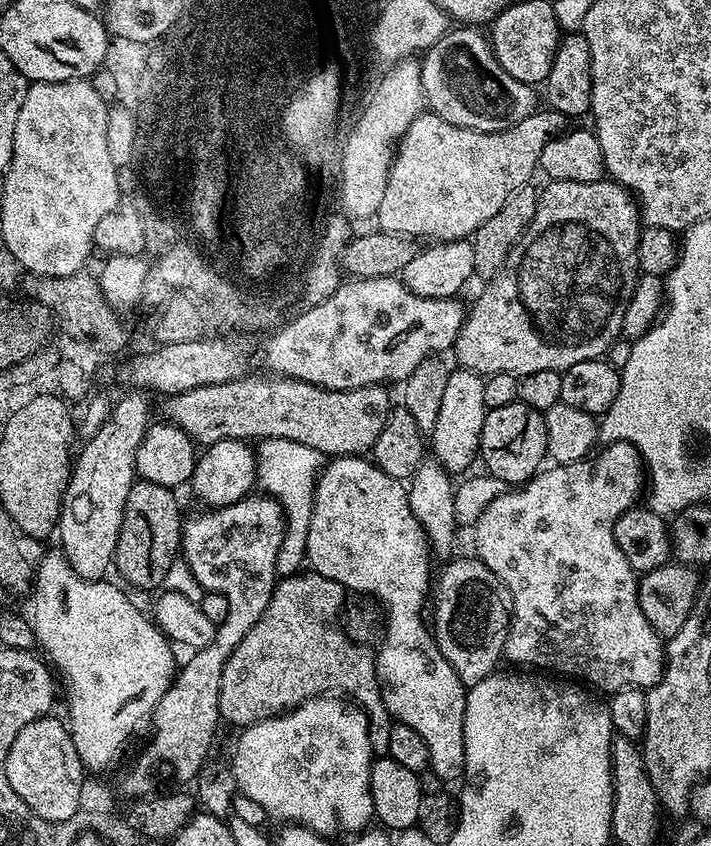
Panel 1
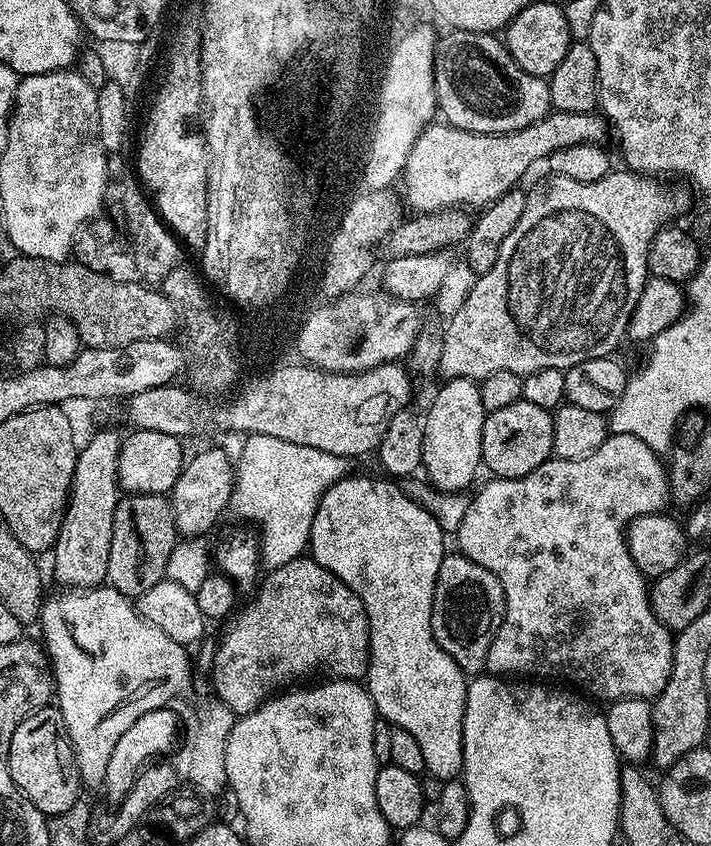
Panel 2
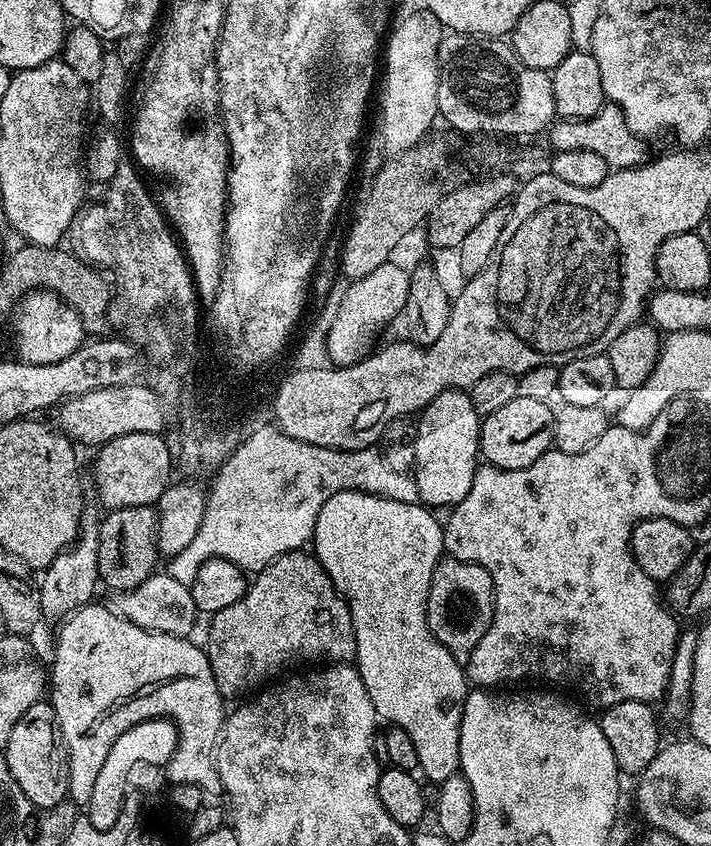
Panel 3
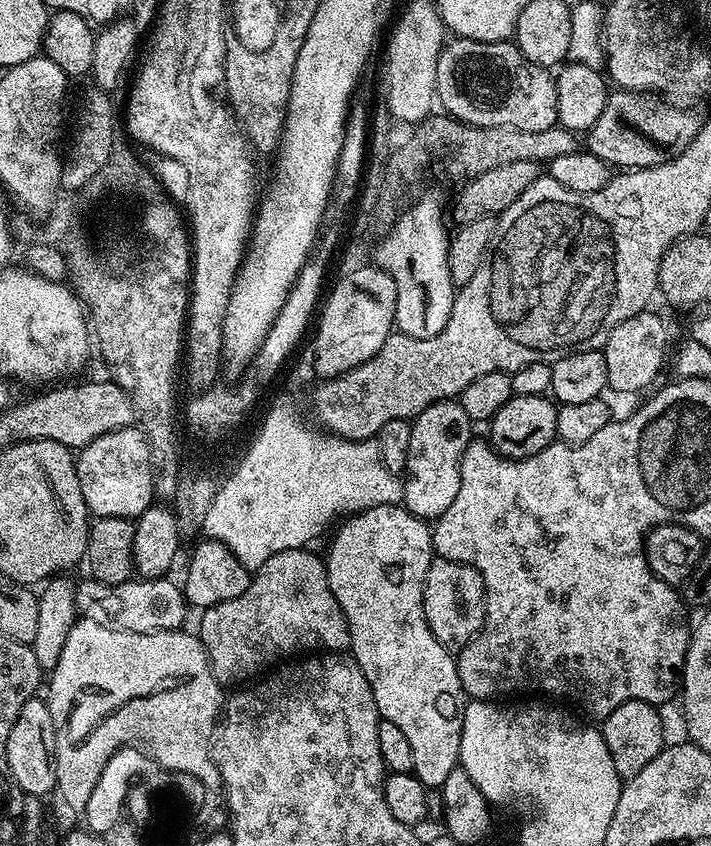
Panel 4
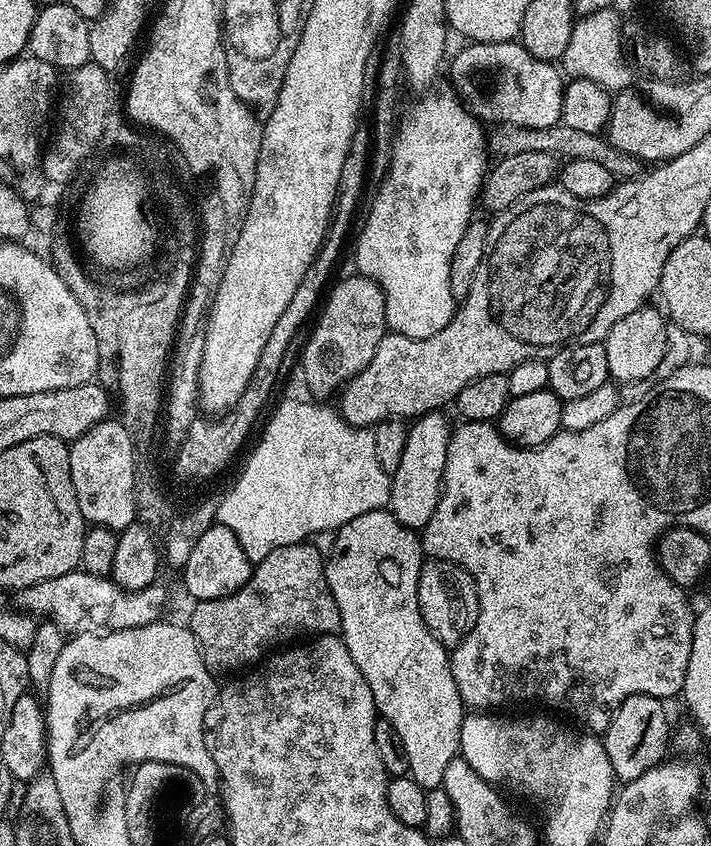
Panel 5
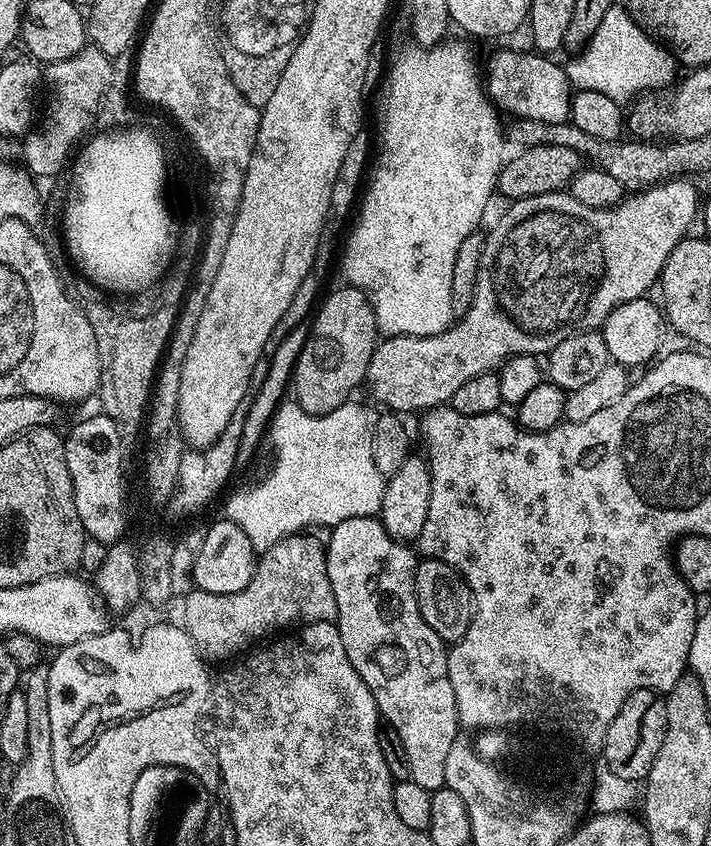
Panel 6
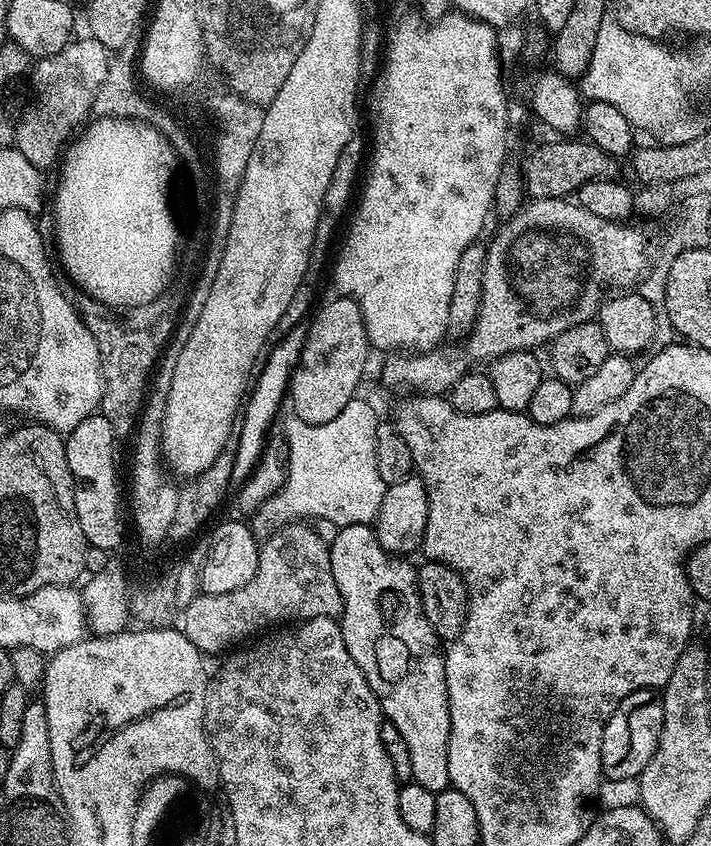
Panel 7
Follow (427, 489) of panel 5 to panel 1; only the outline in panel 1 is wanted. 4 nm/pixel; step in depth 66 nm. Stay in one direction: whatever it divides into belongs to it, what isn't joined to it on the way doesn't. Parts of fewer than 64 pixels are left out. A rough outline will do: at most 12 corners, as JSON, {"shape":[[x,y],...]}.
{"shape":[[449,371],[431,453],[449,474],[477,463],[485,377]]}

